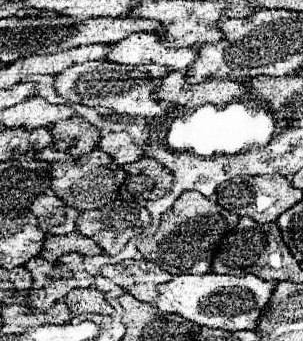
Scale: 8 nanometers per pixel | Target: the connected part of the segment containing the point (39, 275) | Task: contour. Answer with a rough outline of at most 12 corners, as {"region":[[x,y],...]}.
{"region":[[80,252],[36,256],[26,304],[50,308],[72,288],[94,286]]}

